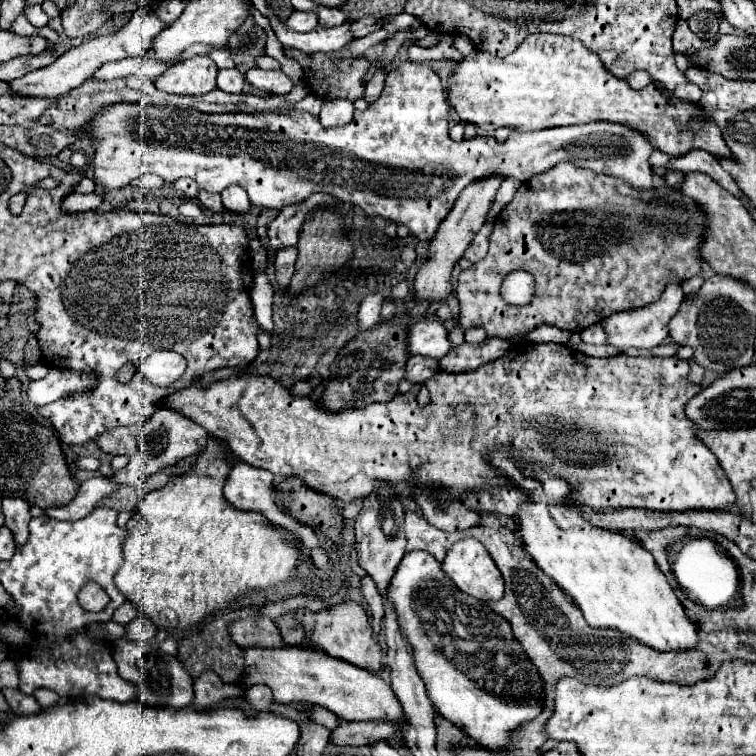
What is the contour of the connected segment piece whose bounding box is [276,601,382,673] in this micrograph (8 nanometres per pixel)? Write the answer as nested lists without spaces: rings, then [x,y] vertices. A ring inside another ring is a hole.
[[[342,601],[334,607],[330,607],[326,611],[318,611],[318,613],[312,613],[304,607],[300,607],[294,613],[276,619],[276,625],[278,625],[282,641],[286,645],[296,645],[296,643],[310,645],[314,649],[320,649],[320,651],[332,655],[332,657],[338,657],[352,665],[368,669],[372,673],[382,673],[380,663],[378,663],[378,661],[382,661],[380,645],[374,641],[366,613],[356,601]],[[308,621],[314,621],[314,623],[308,627]]]

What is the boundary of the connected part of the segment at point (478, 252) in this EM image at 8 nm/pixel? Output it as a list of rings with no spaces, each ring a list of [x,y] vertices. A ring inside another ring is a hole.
[[[486,223],[478,233],[469,247],[466,249],[466,257],[472,261],[472,263],[476,263],[476,261],[480,261],[484,255],[486,255],[486,251],[488,251],[488,237],[490,237],[490,233],[492,233],[492,223]]]

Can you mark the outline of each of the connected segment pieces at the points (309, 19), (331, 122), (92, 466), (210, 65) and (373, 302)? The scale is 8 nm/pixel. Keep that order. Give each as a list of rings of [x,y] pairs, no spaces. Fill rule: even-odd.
[[[294,11],[290,15],[290,19],[286,21],[286,25],[290,29],[296,29],[296,31],[312,31],[317,26],[317,14],[316,11]]]
[[[324,101],[322,111],[320,111],[320,121],[324,127],[336,127],[336,125],[346,125],[354,117],[354,105],[348,101]]]
[[[76,457],[74,465],[82,471],[96,471],[100,467],[100,461],[96,457]]]
[[[196,55],[188,61],[172,65],[166,73],[162,73],[154,81],[154,85],[156,89],[166,93],[204,95],[216,89],[216,75],[218,75],[216,63],[208,55],[204,57]]]
[[[370,293],[370,295],[366,295],[366,297],[362,299],[360,311],[358,311],[358,319],[362,319],[362,321],[360,321],[360,331],[372,329],[372,325],[380,321],[382,303],[384,303],[384,297],[382,297],[380,293]]]

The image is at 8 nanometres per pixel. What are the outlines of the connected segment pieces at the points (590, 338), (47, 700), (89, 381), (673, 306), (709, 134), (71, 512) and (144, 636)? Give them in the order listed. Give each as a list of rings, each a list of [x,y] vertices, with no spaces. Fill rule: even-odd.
[[[602,322],[596,323],[581,331],[582,341],[585,343],[602,345],[607,342],[607,335],[603,329]]]
[[[38,689],[38,691],[34,691],[34,695],[32,695],[38,703],[40,703],[40,707],[50,707],[50,705],[54,705],[60,697],[54,693],[54,691],[48,691],[48,689]]]
[[[50,369],[50,373],[38,381],[30,381],[26,393],[34,405],[48,405],[54,403],[74,391],[86,391],[96,385],[94,375],[90,373],[76,373],[66,369]]]
[[[672,283],[672,285],[666,287],[660,301],[656,301],[654,305],[646,305],[646,307],[640,307],[640,309],[616,313],[614,317],[604,321],[604,329],[608,333],[608,343],[618,347],[618,349],[622,349],[622,347],[638,347],[638,349],[658,347],[668,337],[668,323],[678,313],[682,299],[684,299],[684,293],[682,293],[680,285]]]
[[[538,33],[538,35],[530,35],[528,39],[524,39],[524,43],[520,43],[518,45],[518,49],[514,51],[514,53],[510,53],[508,57],[502,57],[502,59],[498,59],[498,57],[494,57],[494,55],[490,55],[490,53],[486,53],[486,51],[472,51],[468,57],[464,57],[460,63],[458,63],[458,71],[452,75],[452,81],[450,81],[450,105],[456,109],[456,113],[462,117],[462,121],[466,121],[466,123],[472,123],[472,125],[476,125],[476,127],[480,127],[482,131],[486,131],[486,133],[492,133],[492,131],[496,131],[498,127],[510,127],[510,129],[516,129],[516,131],[536,131],[536,129],[546,129],[546,127],[558,127],[558,125],[574,125],[574,123],[592,123],[592,121],[608,121],[608,123],[620,123],[620,125],[626,125],[626,127],[632,127],[634,131],[638,131],[638,133],[642,133],[656,149],[660,149],[662,153],[666,153],[666,155],[670,155],[670,157],[682,157],[682,155],[686,155],[688,151],[692,151],[692,149],[704,149],[704,151],[708,151],[710,155],[714,155],[716,159],[720,159],[720,157],[726,157],[726,159],[734,159],[732,157],[732,153],[730,153],[730,149],[728,149],[728,145],[724,143],[724,139],[722,139],[722,133],[720,133],[720,129],[718,129],[718,125],[714,123],[714,121],[702,121],[702,119],[706,119],[706,113],[696,105],[696,103],[672,103],[672,101],[668,101],[666,99],[666,105],[664,105],[664,97],[662,97],[662,93],[658,91],[658,89],[654,89],[652,85],[646,85],[644,89],[640,89],[640,91],[636,91],[636,89],[632,89],[626,81],[622,81],[622,79],[618,79],[618,77],[614,77],[606,67],[604,67],[604,63],[600,61],[600,57],[594,53],[594,51],[590,51],[588,47],[584,47],[580,41],[576,41],[576,39],[572,39],[572,37],[564,37],[564,35],[552,35],[552,33]],[[692,121],[702,121],[702,125],[700,125],[700,129],[690,129],[690,123]]]
[[[92,477],[80,485],[78,495],[70,503],[56,509],[46,509],[46,515],[60,521],[74,521],[78,517],[86,517],[86,513],[94,509],[94,505],[98,505],[114,489],[118,489],[118,483],[110,481],[108,477]]]
[[[142,615],[138,619],[134,619],[132,623],[128,623],[128,633],[126,639],[138,639],[138,641],[154,641],[158,633],[158,627],[152,625],[152,621],[146,617],[142,619]]]

